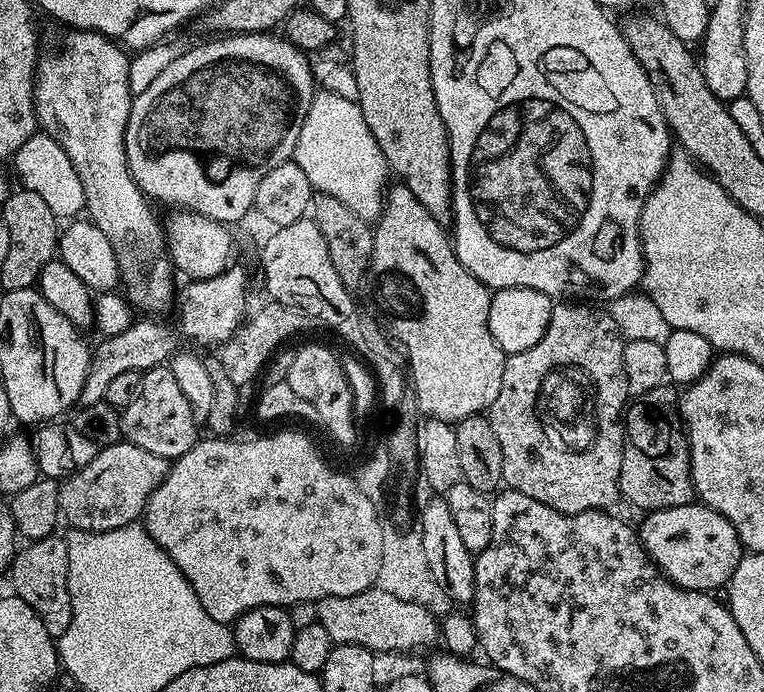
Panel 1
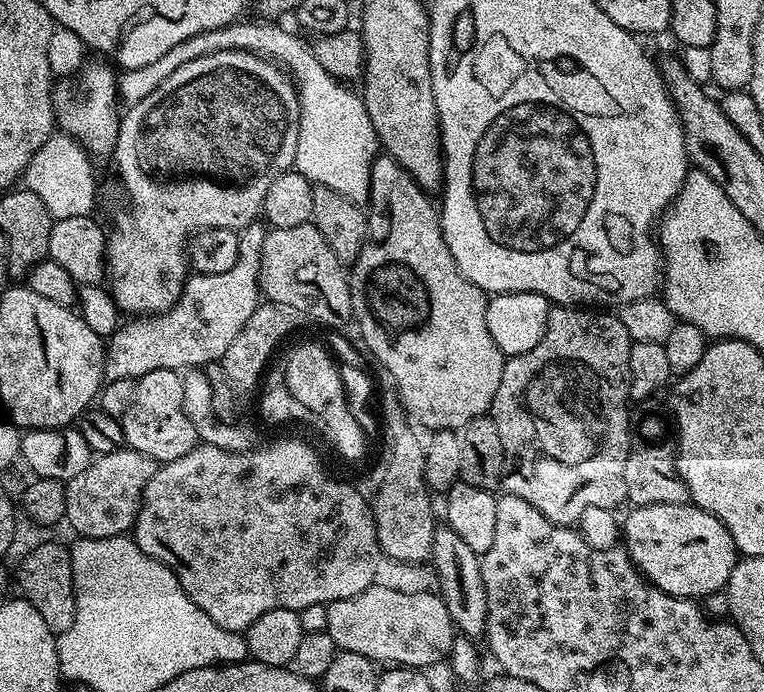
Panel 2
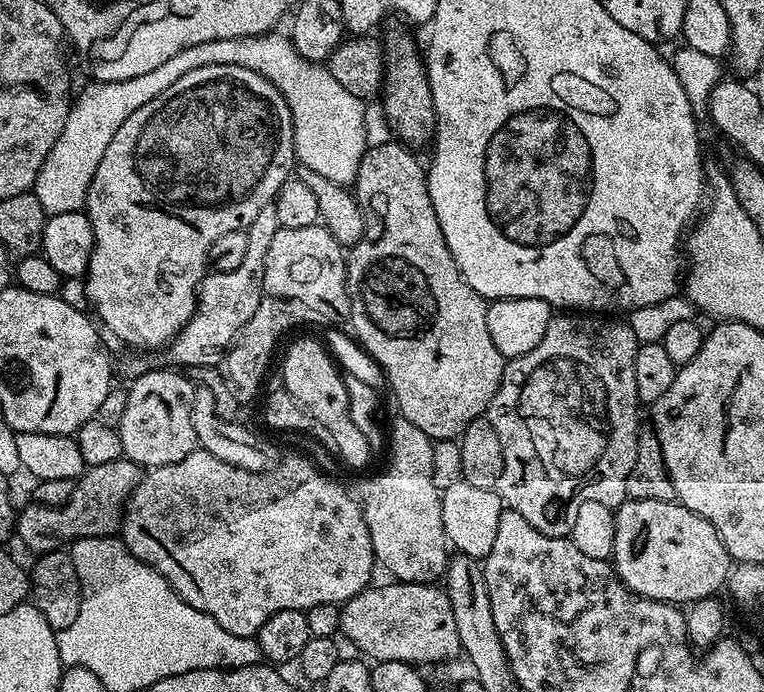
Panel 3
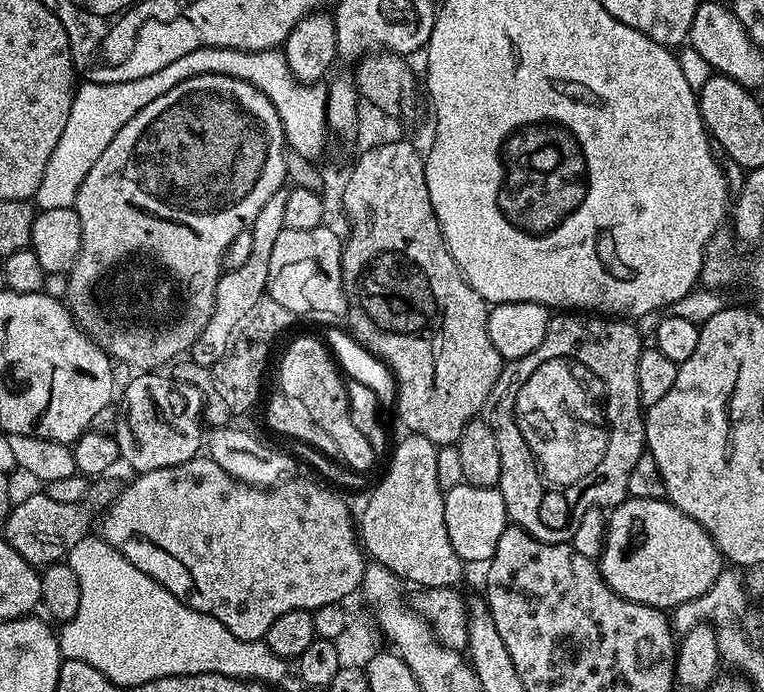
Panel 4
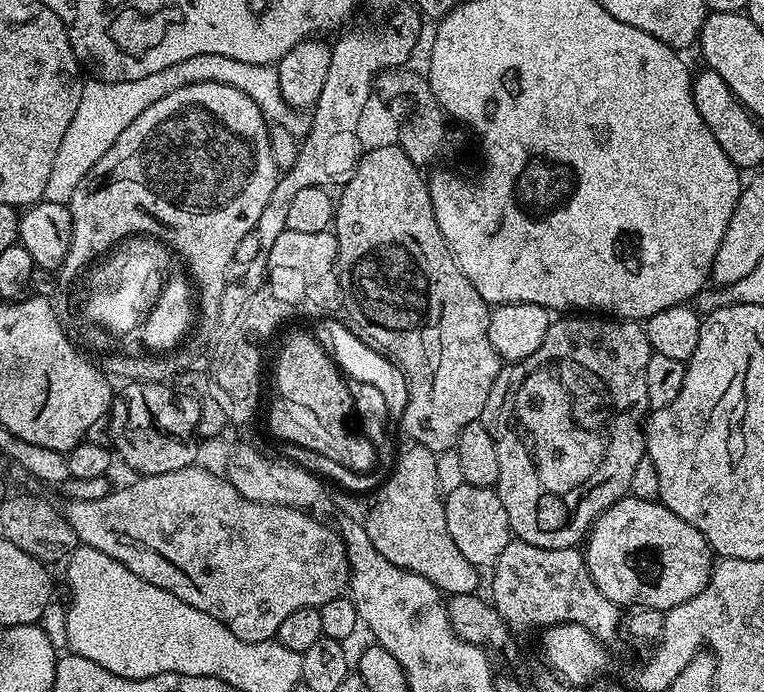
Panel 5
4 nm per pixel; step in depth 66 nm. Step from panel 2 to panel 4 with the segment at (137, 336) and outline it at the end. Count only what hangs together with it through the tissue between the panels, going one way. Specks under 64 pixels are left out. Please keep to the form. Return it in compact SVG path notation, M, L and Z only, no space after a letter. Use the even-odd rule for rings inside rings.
M284 190L270 194L266 206L262 206L262 211L259 212L258 218L254 218L250 229L254 238L254 247L250 250L250 258L246 258L246 263L241 268L227 269L221 275L214 298L214 314L210 318L210 322L206 322L206 330L202 330L202 334L194 342L190 353L190 358L194 362L209 366L218 363L226 354L229 344L232 343L232 338L236 335L236 328L242 322L242 318L246 318L250 309L267 293L270 253L274 250L274 242L278 239L278 234L282 234L285 227L287 197L287 191Z

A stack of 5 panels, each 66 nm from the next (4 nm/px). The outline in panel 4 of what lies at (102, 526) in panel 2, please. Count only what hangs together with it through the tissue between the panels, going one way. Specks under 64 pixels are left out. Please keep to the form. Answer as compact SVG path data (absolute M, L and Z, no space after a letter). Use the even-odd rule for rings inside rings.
M43 491L36 492L33 496L26 497L25 500L19 500L17 499L9 507L8 517L2 522L2 528L4 528L2 539L10 546L14 546L14 550L18 550L18 554L22 554L22 558L26 558L28 564L47 566L53 562L63 561L68 552L74 550L74 546L78 546L78 542L82 542L85 536L89 535L88 523L91 522L92 516L88 513L87 503L54 502Z

